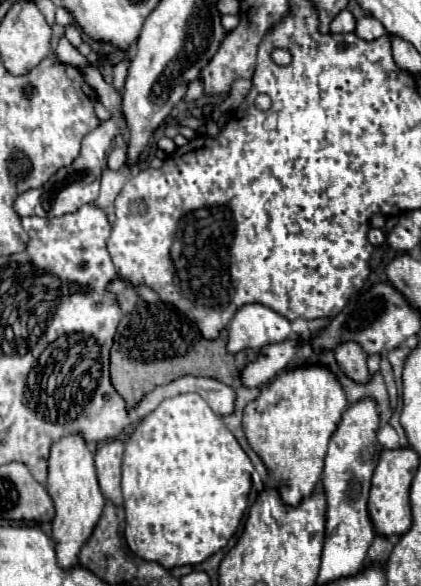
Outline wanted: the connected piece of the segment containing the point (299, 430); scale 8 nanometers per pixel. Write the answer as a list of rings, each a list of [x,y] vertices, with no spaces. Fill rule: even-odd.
[[[318,365],[278,373],[276,379],[262,389],[260,397],[244,409],[242,427],[246,439],[274,477],[280,499],[286,505],[298,505],[314,493],[322,477],[328,441],[346,409],[346,395],[338,379]]]

